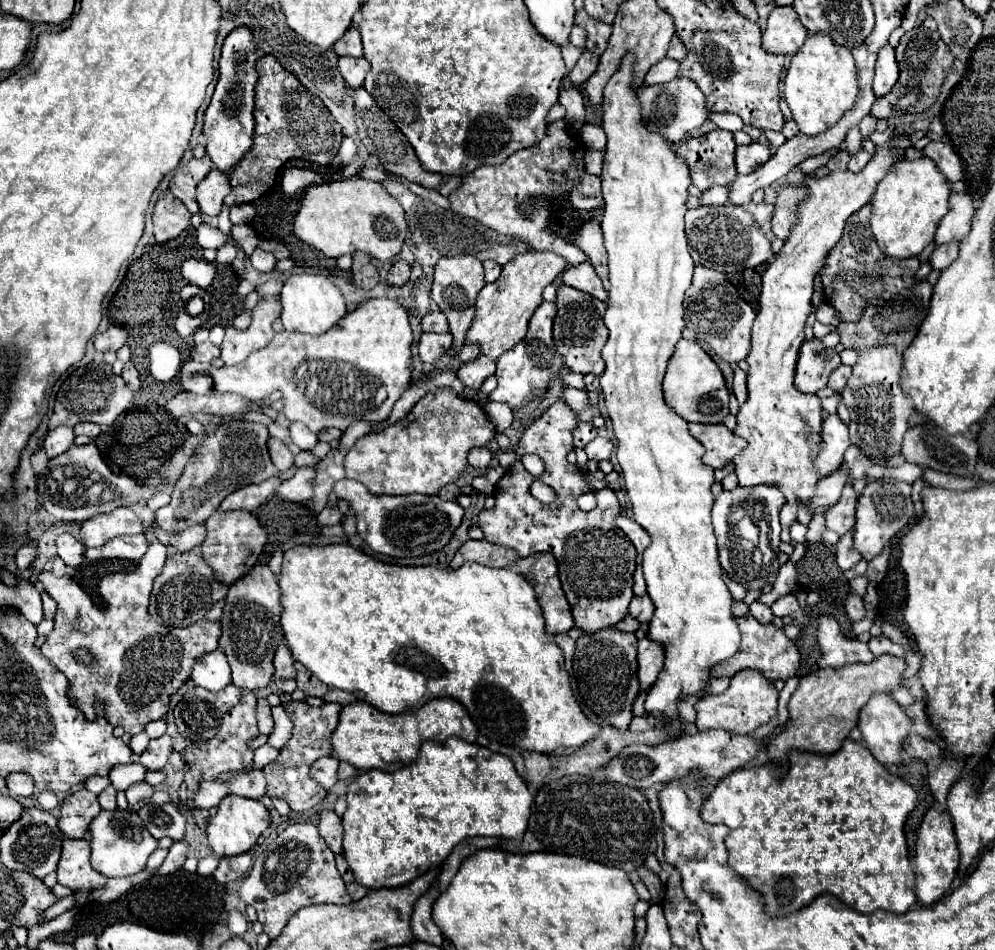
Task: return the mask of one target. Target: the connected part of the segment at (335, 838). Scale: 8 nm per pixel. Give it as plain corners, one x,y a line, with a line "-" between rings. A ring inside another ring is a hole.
320,811
318,823
322,839
334,849
334,853
342,853
342,831
340,831
340,817
334,811

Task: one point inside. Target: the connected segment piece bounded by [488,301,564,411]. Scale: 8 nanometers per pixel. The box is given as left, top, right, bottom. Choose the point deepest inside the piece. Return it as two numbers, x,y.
525,371

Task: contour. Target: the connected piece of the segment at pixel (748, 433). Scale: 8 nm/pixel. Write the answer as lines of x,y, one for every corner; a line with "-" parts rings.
890,143
884,147
876,147
876,155
872,161
862,169
860,173
852,171
834,171
824,179
806,179
808,189
812,189
812,197
800,205
800,221
796,229
792,231
792,237
784,243
782,251
776,255
774,263
766,269
762,275
762,295
760,295
760,313
754,319
754,329
752,329
752,349
748,355
748,401
740,407
736,419
738,425
734,429
736,435
744,437
748,441
748,447
736,455
734,461
734,473
738,477
740,487
756,487
756,485
768,485
776,487
784,493
786,503
780,509
780,525
782,531
781,541
790,541
790,525
798,519
798,507
810,509
810,499
816,493
818,487
818,471
814,467
814,459
820,453
820,431
822,431
822,405
816,395
802,393
794,387
794,369
796,369
796,357
798,349
804,341
804,323
808,313
812,311
812,281
814,275
820,271
824,265
826,253
838,243
846,219
856,213
860,207
864,207
876,189
876,183
888,173
888,169
894,165
894,157
890,155

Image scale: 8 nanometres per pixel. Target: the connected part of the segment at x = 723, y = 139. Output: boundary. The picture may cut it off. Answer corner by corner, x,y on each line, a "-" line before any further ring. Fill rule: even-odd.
714,129
680,143
676,151
688,163
692,185
706,191
712,185
730,185
736,179
734,149
734,135
730,131

